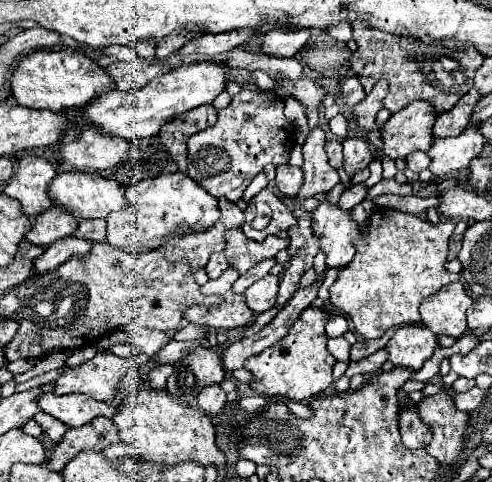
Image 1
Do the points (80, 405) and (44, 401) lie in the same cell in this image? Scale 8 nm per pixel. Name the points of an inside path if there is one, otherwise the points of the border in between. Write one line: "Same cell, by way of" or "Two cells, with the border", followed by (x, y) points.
Same cell, by way of (62, 401)

